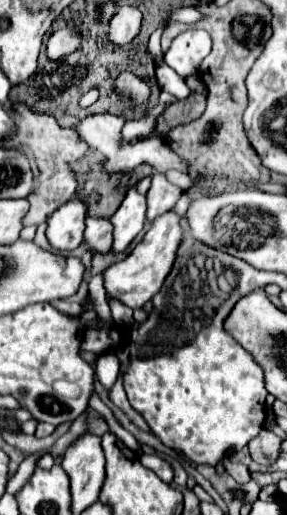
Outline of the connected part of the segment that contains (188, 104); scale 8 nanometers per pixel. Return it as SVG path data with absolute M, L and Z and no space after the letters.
M190 75L186 79L186 83L190 87L190 95L186 99L180 99L174 105L170 105L166 109L166 113L158 119L160 135L166 135L168 129L172 129L178 123L186 123L186 121L192 121L198 115L202 115L202 111L206 107L206 85L202 83L202 79L198 75Z

